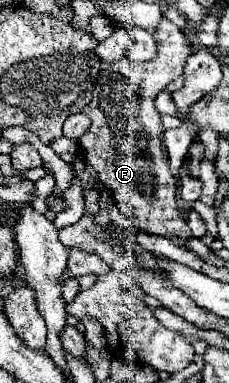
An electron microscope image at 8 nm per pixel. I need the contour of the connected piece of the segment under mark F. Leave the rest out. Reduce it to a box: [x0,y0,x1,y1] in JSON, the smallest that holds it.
[80,20,192,248]

